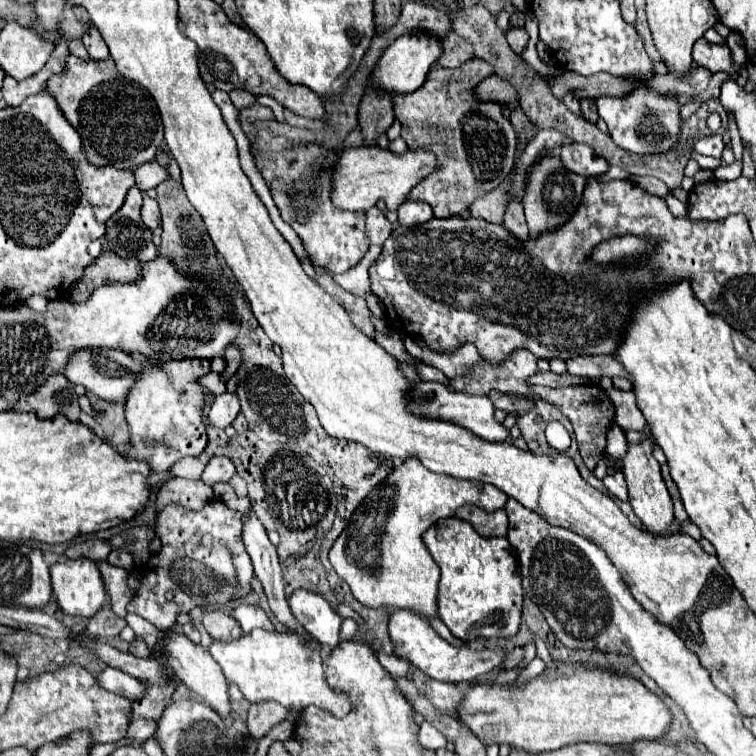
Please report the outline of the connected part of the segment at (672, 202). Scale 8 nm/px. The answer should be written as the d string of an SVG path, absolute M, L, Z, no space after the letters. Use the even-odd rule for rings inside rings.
M669 192L665 200L667 200L667 206L669 206L669 210L671 210L675 216L685 216L685 214L687 214L687 204L679 202L679 200L673 196L673 192Z

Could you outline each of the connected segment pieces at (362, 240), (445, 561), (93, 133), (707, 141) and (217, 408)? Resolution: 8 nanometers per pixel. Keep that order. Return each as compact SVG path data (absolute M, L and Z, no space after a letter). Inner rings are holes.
M311 142L295 150L271 154L253 150L253 158L273 194L281 218L297 232L315 266L323 266L331 274L343 273L365 256L369 248L369 238L365 236L365 212L341 210L329 200L333 192L333 164L337 164L335 150Z
M457 516L439 520L425 534L423 542L441 568L437 586L437 616L453 636L463 642L477 636L515 636L521 624L521 570L507 538L483 538L475 528Z
M69 54L63 72L49 78L47 90L57 100L65 118L81 134L91 164L133 170L155 158L163 140L163 124L155 100L141 84L123 78L113 58L97 62Z
M713 134L713 136L705 136L701 140L695 142L695 150L699 154L705 154L705 156L713 156L713 158L721 158L721 152L723 152L725 144L723 144L723 138L719 134Z
M223 392L215 396L209 410L209 424L215 428L227 428L239 414L239 400L235 392Z

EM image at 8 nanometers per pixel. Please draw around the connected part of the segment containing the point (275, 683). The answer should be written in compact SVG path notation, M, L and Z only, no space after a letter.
M251 630L233 642L213 642L211 656L223 668L227 682L235 682L243 696L249 702L275 700L287 710L297 708L303 710L307 706L317 706L327 710L329 714L341 718L349 714L349 698L345 694L337 694L329 688L325 680L325 666L321 660L321 644L313 638L305 638L293 632L267 632L267 630Z

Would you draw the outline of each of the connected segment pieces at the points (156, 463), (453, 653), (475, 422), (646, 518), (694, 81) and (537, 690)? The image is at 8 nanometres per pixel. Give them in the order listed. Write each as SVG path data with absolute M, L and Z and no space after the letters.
M171 360L141 370L137 384L129 390L125 418L131 428L129 458L145 460L153 472L167 472L185 456L199 456L207 446L203 410L211 392L199 384L199 378L211 372L211 360Z
M395 610L389 618L389 634L395 644L395 654L405 656L411 664L415 664L421 672L427 676L441 680L441 682L471 682L495 668L501 666L505 660L505 650L495 650L495 648L483 648L483 650L473 650L469 646L453 646L447 640L443 640L423 618L421 614L413 610Z
M417 382L413 386L413 396L411 396L411 410L421 416L431 416L439 420L447 420L453 424L461 424L463 428L471 430L483 440L489 442L503 442L509 438L509 430L495 420L495 406L487 396L471 396L465 392L451 392L439 382Z
M647 436L639 444L629 444L627 456L623 456L623 460L621 460L621 470L625 474L625 482L629 488L629 504L633 506L633 512L641 518L641 522L645 524L645 528L649 532L665 534L675 516L673 516L671 496L669 496L667 486L661 478L659 462L653 458L653 446L655 446L655 442L651 436Z
M697 66L689 70L689 76L683 76L683 78L671 78L669 74L665 76L657 74L653 80L653 86L663 90L663 94L673 94L681 104L685 104L693 100L719 98L722 83L731 78L733 76L726 73L711 73Z
M557 664L553 670L545 668L533 680L523 684L509 682L509 684L493 684L491 680L473 682L459 702L457 708L459 720L469 726L469 730L483 742L483 744L515 744L515 748L527 752L547 752L559 750L569 744L577 742L599 742L599 744L633 744L637 740L657 740L669 732L673 716L667 704L647 690L637 678L621 676L611 670L595 670L583 664Z

